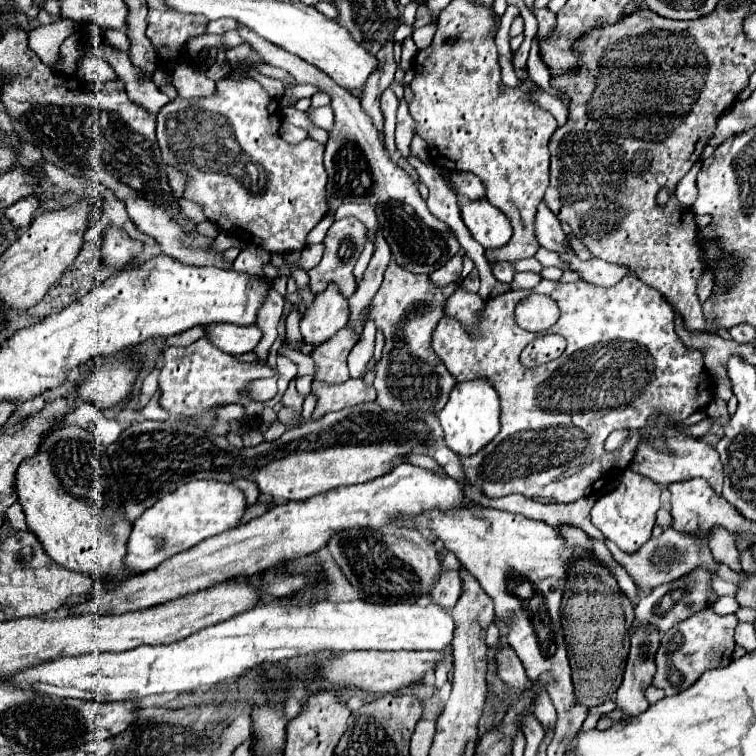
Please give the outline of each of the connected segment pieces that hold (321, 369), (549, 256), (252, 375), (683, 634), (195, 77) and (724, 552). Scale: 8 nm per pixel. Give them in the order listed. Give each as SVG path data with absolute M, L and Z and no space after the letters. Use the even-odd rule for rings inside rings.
M345 325L329 341L321 343L319 349L315 349L315 353L311 355L317 363L315 379L325 381L329 385L350 379L347 355L357 341L359 335L355 333L355 329L351 329L351 325Z
M539 247L539 251L535 253L535 257L539 259L539 263L543 267L559 267L561 271L567 271L567 265L563 265L563 259L559 259L559 255L553 253L553 251L547 251L547 249Z
M201 337L189 347L165 347L163 351L163 367L159 375L159 389L161 389L161 407L169 411L171 415L199 415L205 409L211 409L215 405L223 403L243 403L247 411L247 421L259 417L263 407L273 407L282 399L289 381L293 379L293 373L297 373L297 365L285 357L279 355L279 378L277 381L277 395L271 401L255 401L247 395L247 385L265 376L271 376L272 371L263 371L257 362L243 363L234 356L224 353L211 345L209 339ZM224 366L224 373L223 373Z
M703 609L689 619L681 621L667 633L663 633L663 641L655 653L655 677L653 685L657 689L663 689L665 695L675 695L691 687L703 671L725 667L731 663L731 653L735 647L733 631L735 631L737 619L733 615L717 615L713 609Z
M187 63L171 65L171 83L177 89L179 97L185 97L185 99L211 95L215 89L215 83L211 79L207 79L203 73L195 71Z
M717 529L711 535L711 553L713 559L719 563L725 563L727 567L731 567L731 571L735 573L743 573L741 563L739 563L739 551L735 547L735 541L731 541L733 537L725 531L725 529Z

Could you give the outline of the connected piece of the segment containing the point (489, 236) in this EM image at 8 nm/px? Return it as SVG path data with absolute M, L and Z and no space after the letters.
M475 199L461 205L461 217L475 241L485 249L503 247L511 237L511 225L499 209L495 209L487 199Z

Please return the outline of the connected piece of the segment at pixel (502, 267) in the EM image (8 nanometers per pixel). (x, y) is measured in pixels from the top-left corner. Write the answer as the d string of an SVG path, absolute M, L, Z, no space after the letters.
M495 263L493 265L493 275L503 281L503 283L511 283L513 277L515 277L515 269L513 269L513 263Z

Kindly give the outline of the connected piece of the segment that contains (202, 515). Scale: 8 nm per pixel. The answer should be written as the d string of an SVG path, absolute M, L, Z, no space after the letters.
M189 481L181 487L177 487L173 493L163 495L153 507L149 507L143 517L139 517L133 523L131 537L127 541L127 557L123 557L123 565L127 565L129 573L143 573L149 569L155 569L161 561L173 557L179 551L191 549L193 545L201 543L207 537L219 535L231 527L235 527L245 511L245 497L233 483L221 483L221 481Z

